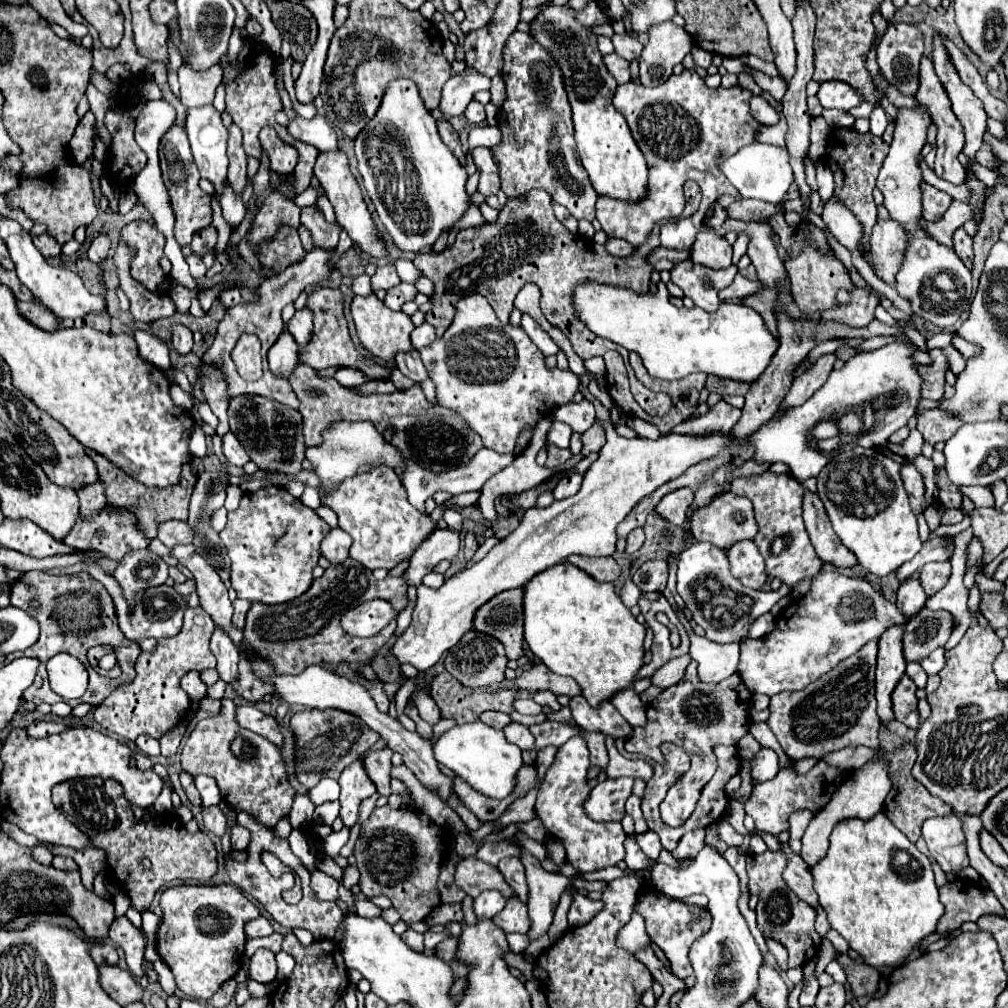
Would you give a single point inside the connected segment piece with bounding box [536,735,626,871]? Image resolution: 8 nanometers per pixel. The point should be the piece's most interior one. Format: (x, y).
(590, 846)

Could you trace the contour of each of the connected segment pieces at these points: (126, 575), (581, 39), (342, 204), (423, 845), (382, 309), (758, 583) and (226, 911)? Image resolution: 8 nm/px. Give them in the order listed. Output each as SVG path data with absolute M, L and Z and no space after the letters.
M140 549L126 553L126 557L120 561L112 575L122 589L128 609L132 611L136 605L136 593L150 587L158 587L168 579L168 565L150 549Z
M590 1L590 7L584 11L570 11L566 5L548 7L532 21L530 35L550 51L558 65L562 65L564 85L572 105L580 161L588 171L594 191L618 201L642 201L648 195L648 165L636 141L632 139L624 117L612 105L616 81L604 67L602 55L596 47L596 35L590 31L592 25L606 21L610 19L602 13L596 1Z
M320 151L318 153L318 159L316 159L316 165L314 165L314 175L318 177L320 185L324 187L326 191L326 197L330 199L334 211L336 211L336 219L338 223L348 231L348 235L352 237L352 241L368 255L372 257L384 257L386 255L386 247L384 247L384 241L378 237L378 231L376 231L376 225L370 217L370 211L364 203L364 197L362 197L362 191L354 179L354 175L350 173L350 167L348 167L348 157L344 151Z
M376 807L368 821L362 825L360 837L354 845L354 859L360 871L358 885L362 893L366 897L386 895L406 923L424 921L440 903L436 881L440 875L444 837L446 829L436 825L422 811L412 807Z
M374 293L366 295L366 297L360 297L356 295L354 301L352 301L352 319L354 319L354 325L356 325L356 331L358 331L358 339L362 341L362 345L376 357L384 359L384 361L392 361L394 355L398 351L410 351L412 345L410 345L410 333L414 329L410 317L402 311L392 311L388 309Z
M738 541L736 545L732 545L730 551L726 551L726 555L730 559L734 577L738 577L742 585L750 589L764 587L764 583L768 581L768 573L754 541Z
M174 885L160 897L164 911L158 927L158 953L172 969L178 989L198 1001L208 1001L218 987L232 979L242 965L244 923L258 917L256 905L230 885Z

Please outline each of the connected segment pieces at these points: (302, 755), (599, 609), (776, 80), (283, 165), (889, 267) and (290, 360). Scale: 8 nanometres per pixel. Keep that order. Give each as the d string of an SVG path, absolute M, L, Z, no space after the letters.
M338 709L298 711L290 719L290 729L298 737L296 775L306 789L312 789L324 777L338 779L340 773L350 763L364 757L370 751L370 747L378 741L378 733L372 733L372 729L366 729L366 725L350 717L350 713L338 713Z
M558 563L546 573L538 573L526 585L524 599L524 639L530 651L556 675L568 675L578 681L582 695L592 707L602 701L610 701L618 691L634 685L638 669L644 665L644 625L636 621L632 611L620 601L612 583L600 583L590 579L582 569L566 563Z
M754 71L754 79L756 79L756 83L758 83L766 93L770 93L776 101L780 101L780 99L784 97L784 93L786 93L786 83L782 83L780 77L766 77L766 75Z
M266 127L262 129L260 133L260 143L262 143L262 149L266 151L268 159L270 159L270 167L278 173L286 173L286 171L292 171L296 161L298 161L298 151L294 147L290 147L288 143L280 141L276 131L272 127Z
M878 219L870 239L870 265L874 273L888 285L894 285L894 273L902 265L902 249L906 249L906 233L896 221Z
M282 331L282 337L278 337L278 341L268 351L268 363L270 363L272 375L288 381L292 371L300 363L298 361L298 349L300 347L294 341L294 337L288 331Z

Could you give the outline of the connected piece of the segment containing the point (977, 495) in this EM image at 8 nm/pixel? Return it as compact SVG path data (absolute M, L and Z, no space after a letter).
M962 485L960 493L970 497L976 507L994 507L994 497L992 497L988 487L972 487L972 485L968 487L968 485Z

